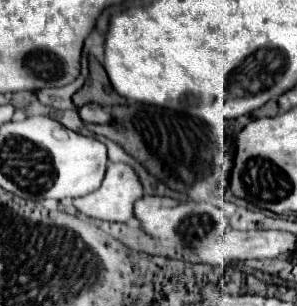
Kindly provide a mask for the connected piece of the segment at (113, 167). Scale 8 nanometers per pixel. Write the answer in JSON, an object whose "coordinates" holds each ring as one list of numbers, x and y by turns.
{"coordinates":[[107,163,101,187,89,195,73,199,79,213,103,221,129,221,133,205,143,197,143,187,135,171,125,163]]}

